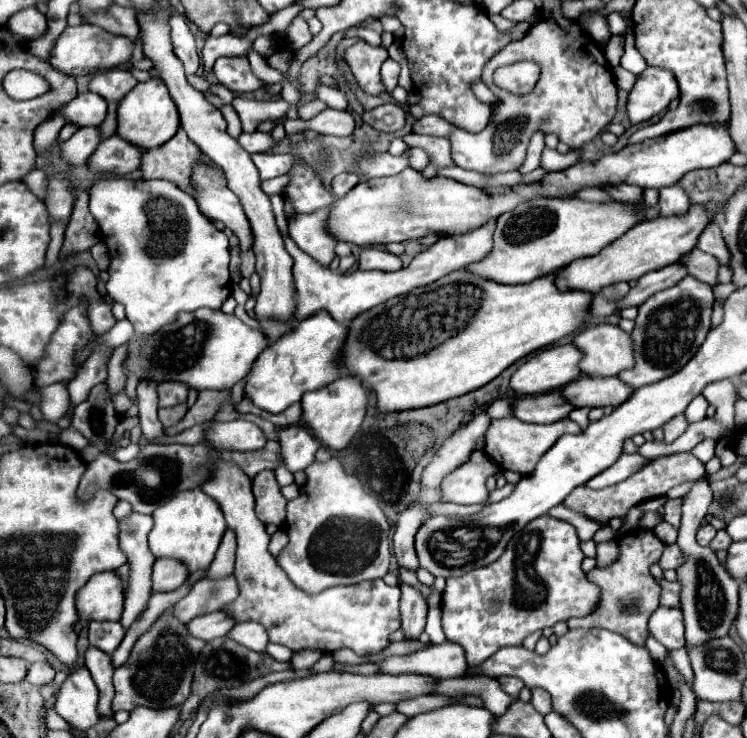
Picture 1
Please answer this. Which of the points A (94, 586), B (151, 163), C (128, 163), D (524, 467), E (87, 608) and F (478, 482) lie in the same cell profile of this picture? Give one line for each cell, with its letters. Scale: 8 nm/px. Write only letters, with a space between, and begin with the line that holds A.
A E
B
C
D
F

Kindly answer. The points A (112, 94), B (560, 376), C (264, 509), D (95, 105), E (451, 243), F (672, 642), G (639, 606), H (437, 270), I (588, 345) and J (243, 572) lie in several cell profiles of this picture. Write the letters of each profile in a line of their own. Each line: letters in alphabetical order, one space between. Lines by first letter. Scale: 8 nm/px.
A
B
C
D
E H
F
G
I
J

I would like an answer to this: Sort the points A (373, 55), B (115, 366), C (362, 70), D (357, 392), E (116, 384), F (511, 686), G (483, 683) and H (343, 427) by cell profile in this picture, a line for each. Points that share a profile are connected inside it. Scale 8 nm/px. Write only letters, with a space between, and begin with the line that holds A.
A C
B E
D H
F
G

